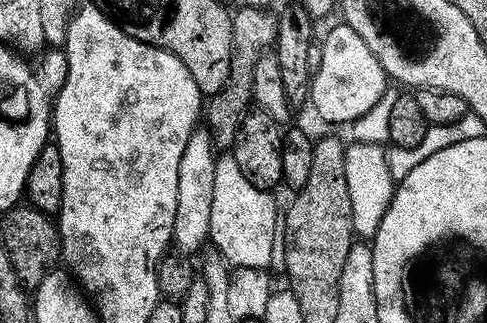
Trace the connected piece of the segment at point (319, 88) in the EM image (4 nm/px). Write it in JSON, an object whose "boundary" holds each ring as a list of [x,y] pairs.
{"boundary":[[[337,22],[323,36],[321,63],[315,69],[314,75],[310,80],[310,106],[313,105],[316,113],[327,123],[345,123],[351,125],[359,117],[367,113],[373,105],[385,95],[389,87],[389,78],[379,61],[376,61],[375,55],[371,53],[363,39],[355,29],[344,23]]]}

